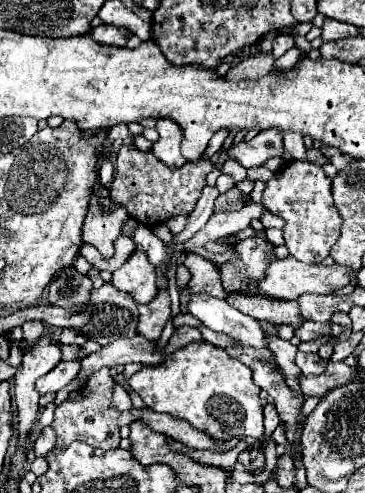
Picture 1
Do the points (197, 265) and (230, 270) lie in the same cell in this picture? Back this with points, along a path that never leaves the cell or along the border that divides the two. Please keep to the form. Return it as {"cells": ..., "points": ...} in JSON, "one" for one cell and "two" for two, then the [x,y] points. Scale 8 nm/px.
{"cells":"two","points":[[218,265],[220,269],[220,276],[223,282],[223,287],[225,288],[225,291],[228,292]]}

